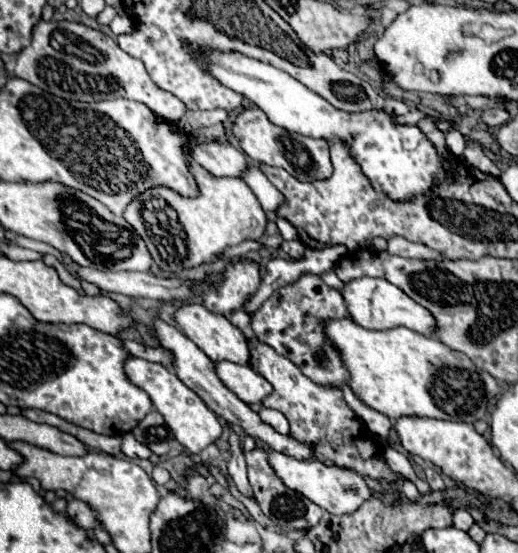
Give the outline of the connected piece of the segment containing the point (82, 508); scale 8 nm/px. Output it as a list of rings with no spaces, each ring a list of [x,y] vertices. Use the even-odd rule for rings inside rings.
[[[68,500],[66,516],[80,528],[98,528],[94,510],[88,504],[80,502],[80,500]]]

